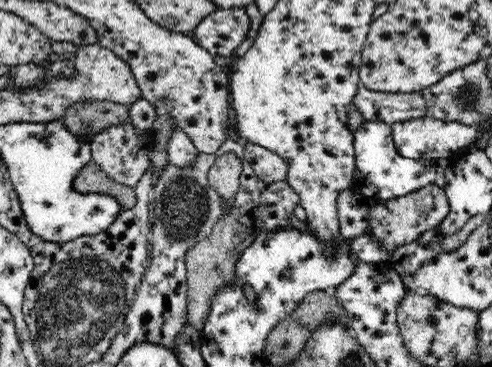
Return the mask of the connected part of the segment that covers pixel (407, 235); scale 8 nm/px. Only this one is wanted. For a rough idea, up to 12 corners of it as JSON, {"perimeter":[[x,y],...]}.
{"perimeter":[[436,185],[374,200],[368,232],[388,251],[448,214]]}

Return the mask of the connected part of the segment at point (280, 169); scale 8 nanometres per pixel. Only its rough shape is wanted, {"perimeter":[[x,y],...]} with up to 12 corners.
{"perimeter":[[256,145],[244,155],[260,180],[287,178],[281,156]]}

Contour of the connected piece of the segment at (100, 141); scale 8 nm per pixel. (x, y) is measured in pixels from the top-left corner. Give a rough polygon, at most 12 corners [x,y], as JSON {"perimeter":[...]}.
{"perimeter":[[130,118],[90,138],[90,161],[135,189],[152,166],[152,127]]}

